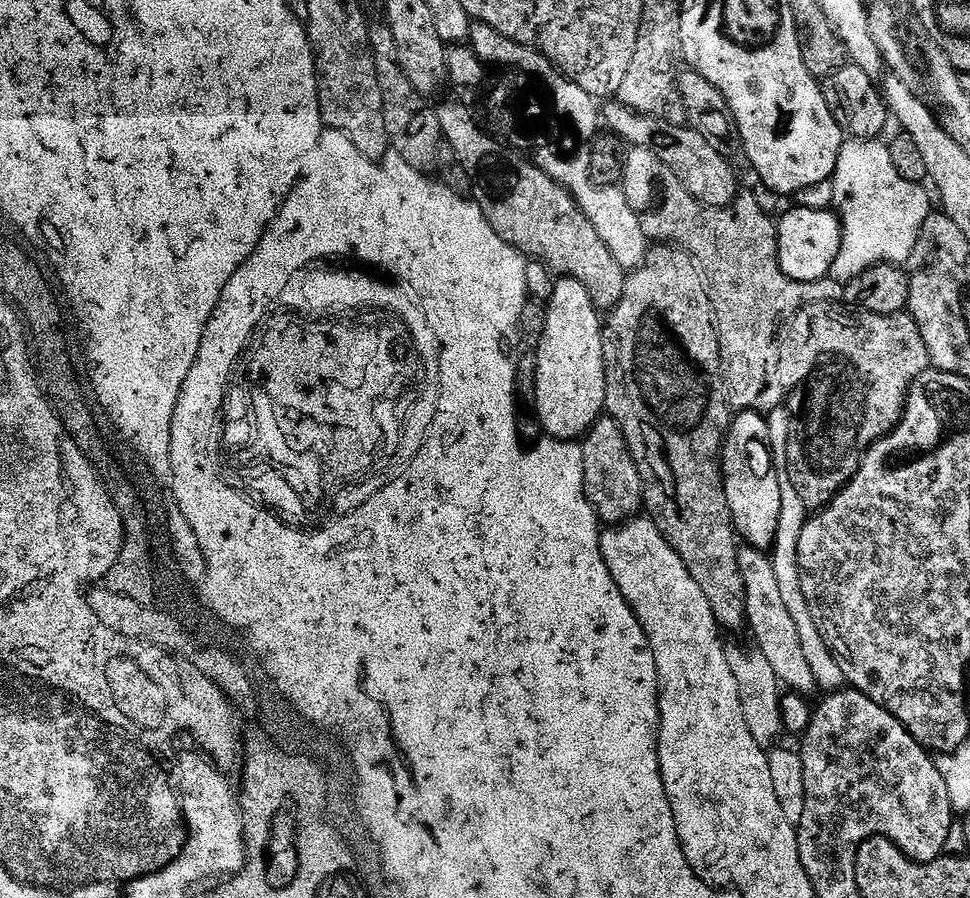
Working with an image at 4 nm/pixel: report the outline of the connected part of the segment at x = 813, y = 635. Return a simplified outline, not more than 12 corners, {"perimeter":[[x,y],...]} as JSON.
{"perimeter":[[786,474],[772,561],[780,596],[817,687],[844,672],[825,646],[801,590],[797,544],[808,509]]}

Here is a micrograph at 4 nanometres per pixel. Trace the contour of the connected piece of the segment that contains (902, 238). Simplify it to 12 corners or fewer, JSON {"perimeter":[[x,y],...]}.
{"perimeter":[[879,139],[841,143],[830,180],[848,278],[907,261],[930,215]]}

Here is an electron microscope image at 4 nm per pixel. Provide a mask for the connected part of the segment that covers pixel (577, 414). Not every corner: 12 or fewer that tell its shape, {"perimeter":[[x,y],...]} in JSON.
{"perimeter":[[556,282],[536,348],[536,412],[572,442],[610,379],[586,286]]}

